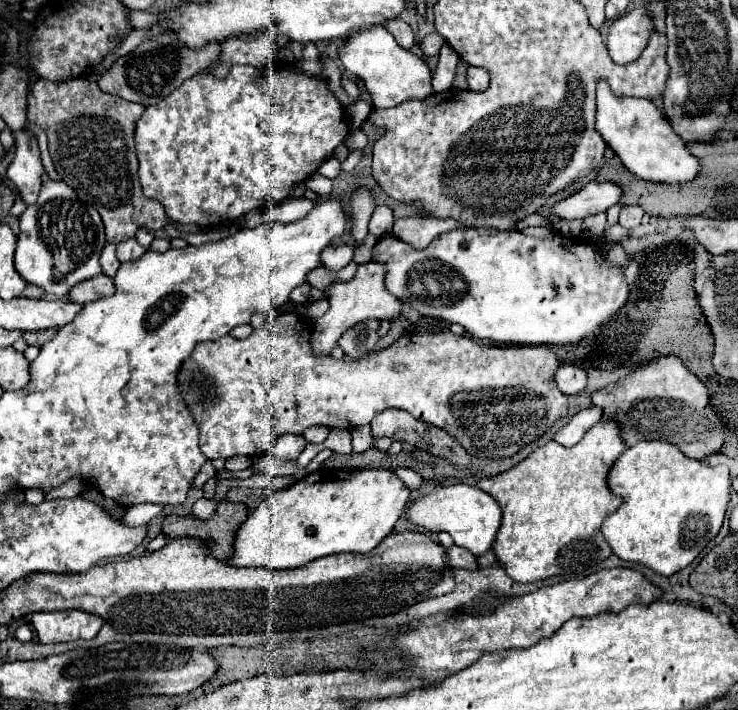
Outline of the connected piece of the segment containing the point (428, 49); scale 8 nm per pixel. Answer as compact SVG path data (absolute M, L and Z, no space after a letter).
M431 33L431 35L427 35L423 41L421 41L421 51L423 51L423 55L427 55L427 57L433 57L433 55L437 55L439 53L439 49L443 47L443 37L439 35L439 33Z

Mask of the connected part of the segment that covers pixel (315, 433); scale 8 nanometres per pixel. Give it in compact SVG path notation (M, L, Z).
M311 427L311 429L305 429L303 431L303 437L309 441L309 443L323 443L329 435L329 429L327 427Z

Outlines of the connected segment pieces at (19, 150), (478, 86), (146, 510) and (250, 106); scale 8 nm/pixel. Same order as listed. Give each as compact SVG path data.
M19 131L13 161L7 167L7 177L19 189L25 205L33 205L37 201L37 195L41 191L43 173L45 173L45 169L41 165L37 139L27 131Z
M469 67L467 69L467 83L471 91L483 91L489 85L489 73L481 67Z
M135 505L127 509L127 513L121 517L121 523L127 527L147 525L159 511L161 511L161 505Z
M233 65L227 79L217 79L209 73L195 75L193 79L187 79L179 89L175 89L171 95L167 95L161 103L151 105L145 109L141 119L135 125L135 143L137 143L137 159L139 159L139 179L145 197L159 201L165 207L165 213L175 223L193 223L207 227L207 219L239 219L251 211L267 209L271 205L277 205L283 201L289 191L309 179L319 165L333 155L333 151L343 143L343 139L349 135L349 121L343 113L343 107L335 99L335 95L329 91L327 83L321 77L311 77L307 73L295 73L285 67L249 67L249 65Z

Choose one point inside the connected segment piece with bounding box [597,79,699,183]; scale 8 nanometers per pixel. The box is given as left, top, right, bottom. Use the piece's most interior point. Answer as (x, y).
(634, 128)

